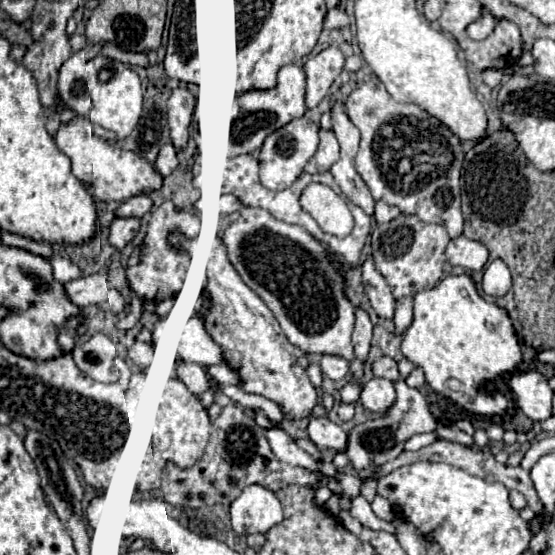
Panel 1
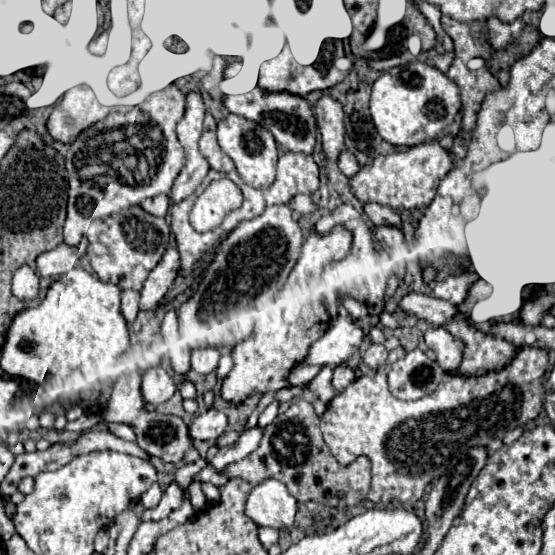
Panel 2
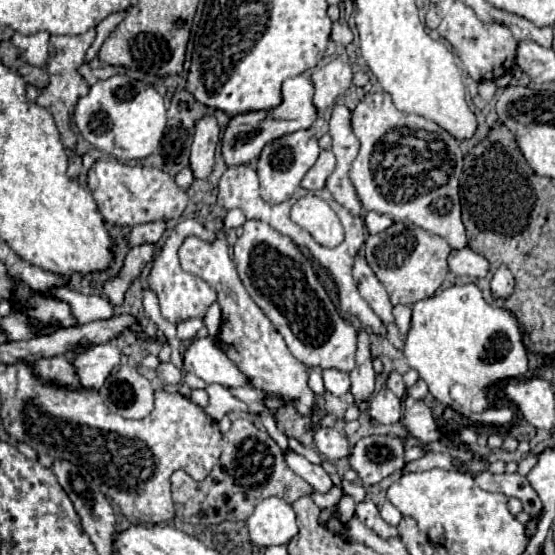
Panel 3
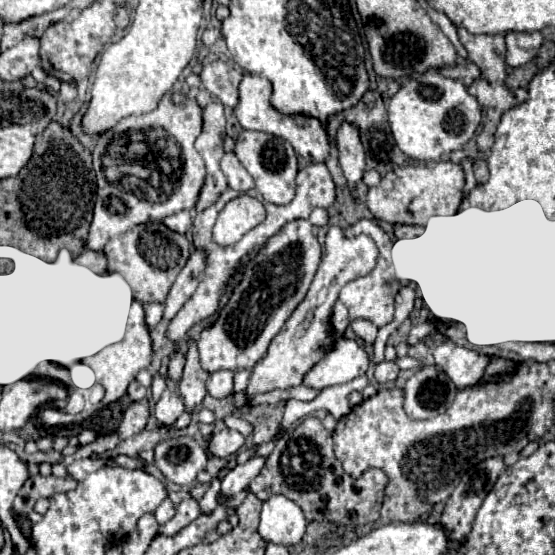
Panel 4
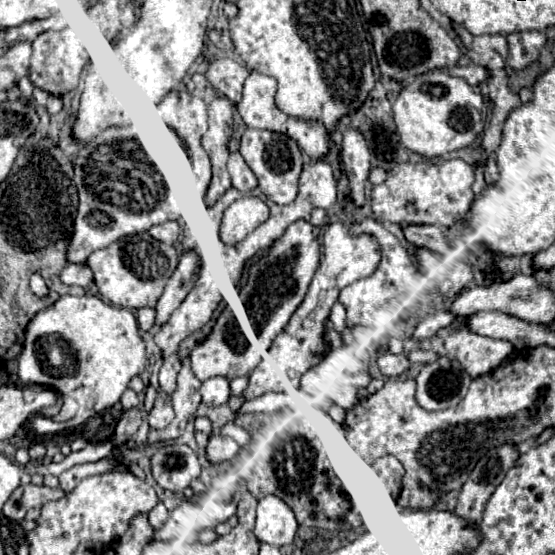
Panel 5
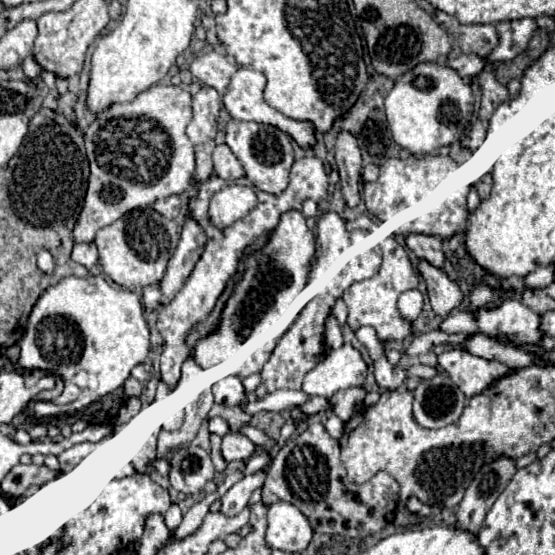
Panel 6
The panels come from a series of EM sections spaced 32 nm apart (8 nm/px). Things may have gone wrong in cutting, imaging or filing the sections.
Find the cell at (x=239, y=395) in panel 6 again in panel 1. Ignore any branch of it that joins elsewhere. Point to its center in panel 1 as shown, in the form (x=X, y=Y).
(x=336, y=369)

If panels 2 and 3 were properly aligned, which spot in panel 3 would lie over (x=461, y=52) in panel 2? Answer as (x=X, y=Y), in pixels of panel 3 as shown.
(x=74, y=66)

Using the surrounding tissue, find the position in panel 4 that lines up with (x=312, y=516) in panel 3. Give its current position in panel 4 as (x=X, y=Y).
(x=242, y=516)

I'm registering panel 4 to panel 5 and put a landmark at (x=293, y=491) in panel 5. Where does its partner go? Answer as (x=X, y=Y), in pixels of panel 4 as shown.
(x=300, y=488)

